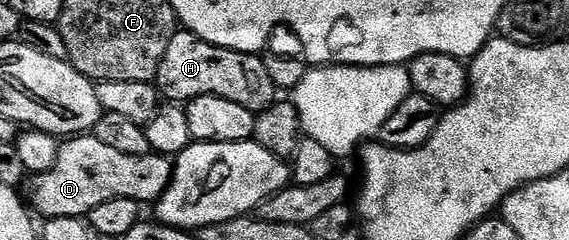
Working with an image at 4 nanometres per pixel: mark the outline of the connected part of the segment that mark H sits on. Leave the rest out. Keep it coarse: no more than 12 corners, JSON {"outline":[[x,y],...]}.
{"outline":[[186,29],[153,82],[176,105],[216,95],[258,113],[277,102],[262,57]]}

